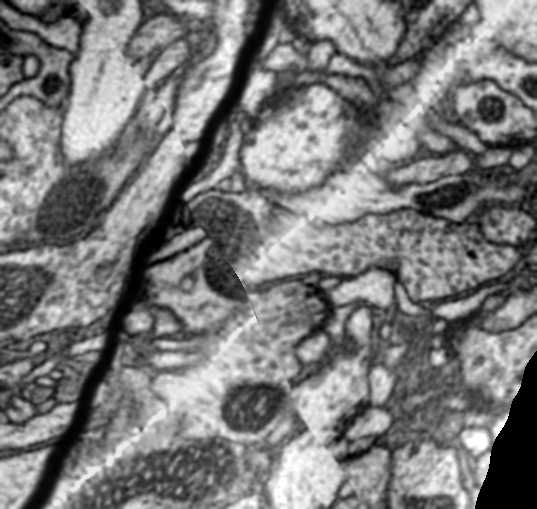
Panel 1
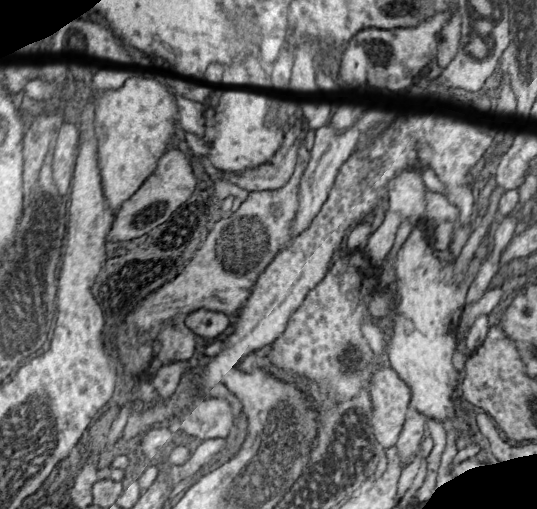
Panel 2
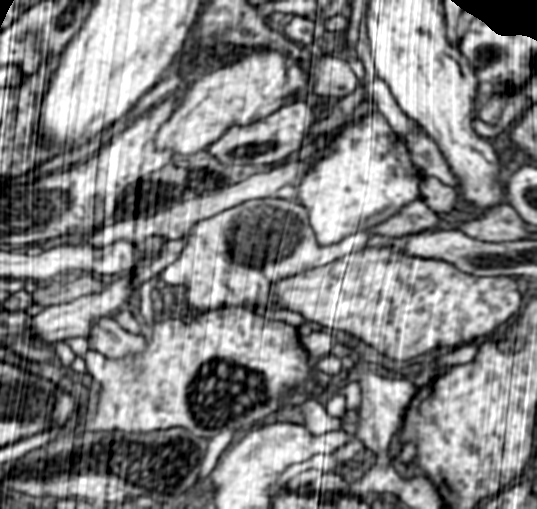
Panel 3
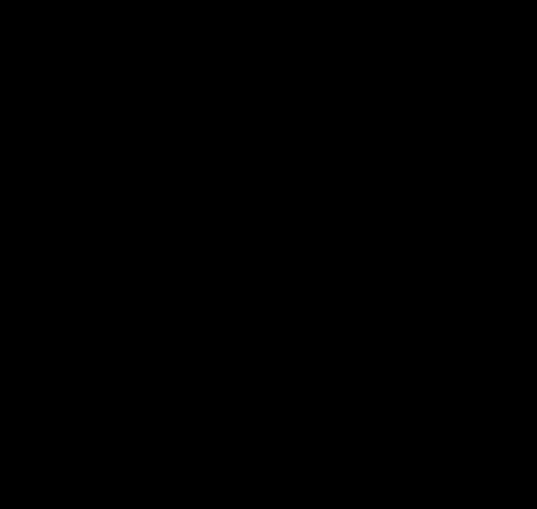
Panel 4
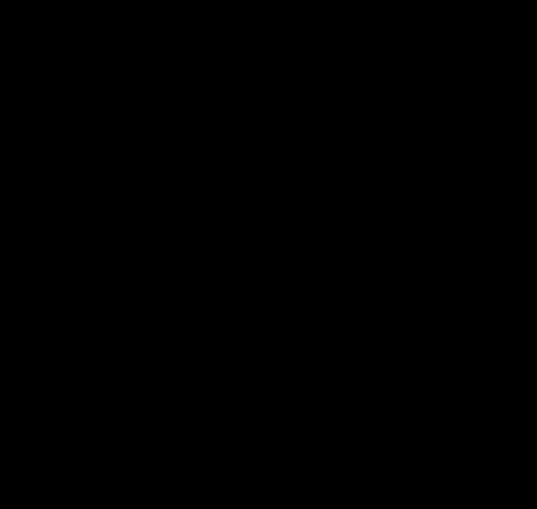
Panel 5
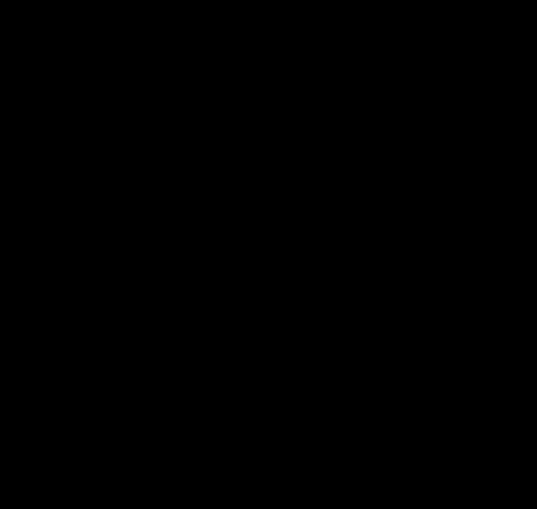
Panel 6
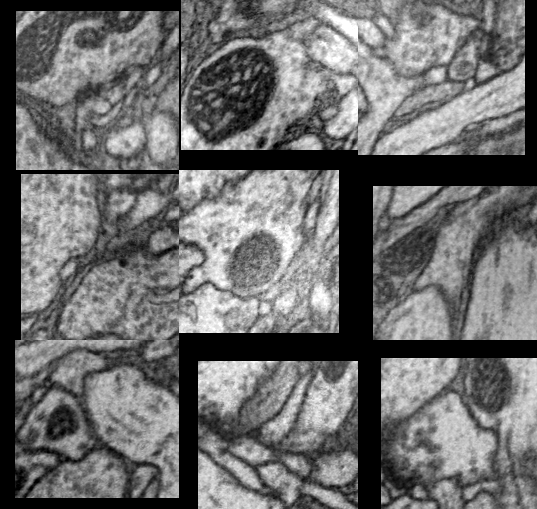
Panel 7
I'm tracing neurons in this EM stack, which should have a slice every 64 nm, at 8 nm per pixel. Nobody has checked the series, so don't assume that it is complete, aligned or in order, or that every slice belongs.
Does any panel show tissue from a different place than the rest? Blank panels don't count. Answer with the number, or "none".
none

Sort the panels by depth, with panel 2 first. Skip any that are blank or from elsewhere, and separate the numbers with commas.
2, 1, 3, 7

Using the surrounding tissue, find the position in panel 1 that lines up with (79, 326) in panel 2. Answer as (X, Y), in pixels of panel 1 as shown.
(110, 250)

